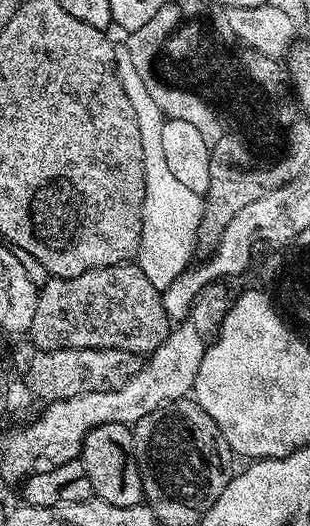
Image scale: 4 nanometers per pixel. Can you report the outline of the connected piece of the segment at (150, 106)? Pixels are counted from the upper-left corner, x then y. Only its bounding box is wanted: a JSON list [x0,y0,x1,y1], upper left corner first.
[115,43,204,291]

